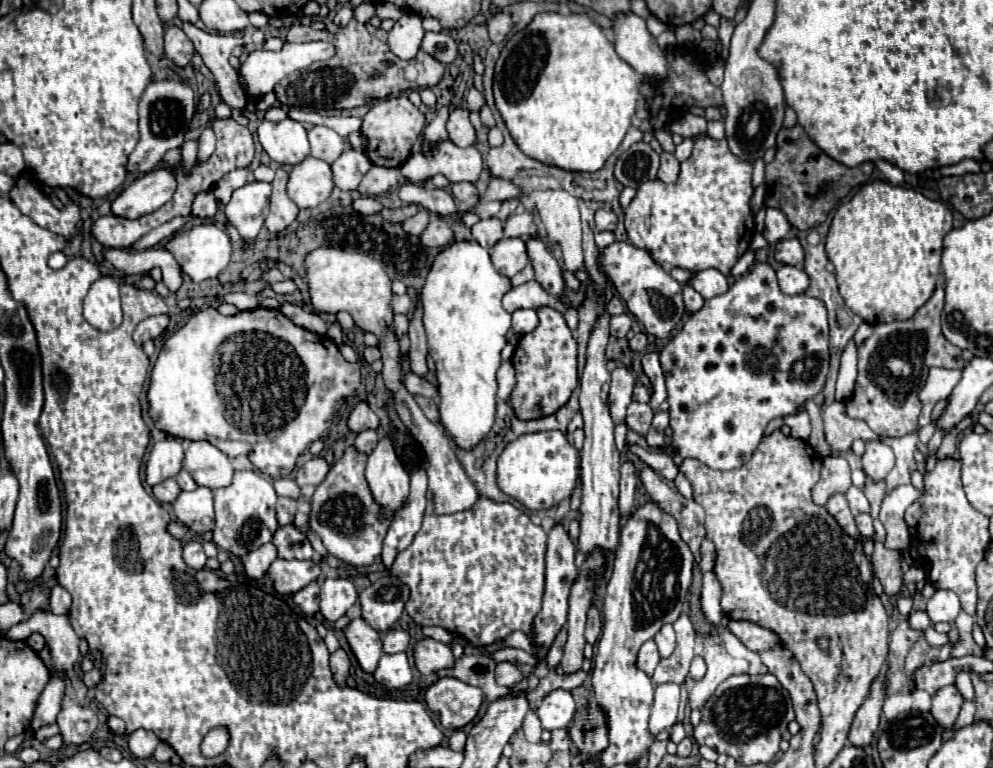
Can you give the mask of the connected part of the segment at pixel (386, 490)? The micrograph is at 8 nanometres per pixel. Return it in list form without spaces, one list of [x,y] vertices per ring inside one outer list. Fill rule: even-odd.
[[[390,436],[380,438],[372,454],[368,456],[366,480],[374,494],[374,500],[384,506],[384,516],[394,516],[394,512],[404,506],[408,498],[410,478],[400,464]]]

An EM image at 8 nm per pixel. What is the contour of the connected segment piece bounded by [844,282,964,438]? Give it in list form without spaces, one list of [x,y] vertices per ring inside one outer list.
[[[938,282],[930,300],[910,318],[904,322],[882,322],[874,324],[874,332],[870,338],[862,342],[858,348],[858,378],[856,378],[856,392],[850,400],[846,400],[846,414],[850,418],[864,420],[880,438],[900,438],[910,432],[918,432],[918,416],[922,412],[922,402],[918,400],[918,392],[926,382],[926,374],[932,366],[940,368],[964,368],[962,350],[948,342],[940,330],[940,314],[944,308],[944,284]]]

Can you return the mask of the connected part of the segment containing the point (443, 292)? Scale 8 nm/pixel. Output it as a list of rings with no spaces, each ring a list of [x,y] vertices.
[[[474,240],[452,242],[436,254],[428,278],[422,286],[424,326],[428,336],[428,350],[436,362],[438,390],[440,390],[440,422],[452,436],[456,446],[474,448],[492,428],[496,412],[496,370],[500,368],[500,352],[506,346],[506,332],[510,330],[510,312],[502,306],[502,296],[512,288],[510,278],[496,272],[486,248]]]

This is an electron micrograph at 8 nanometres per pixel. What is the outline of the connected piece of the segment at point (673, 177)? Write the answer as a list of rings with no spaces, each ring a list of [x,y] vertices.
[[[662,152],[660,154],[660,170],[658,170],[658,178],[666,184],[670,182],[676,182],[678,180],[678,174],[680,174],[680,162],[676,160],[674,154],[668,154],[668,152]]]

